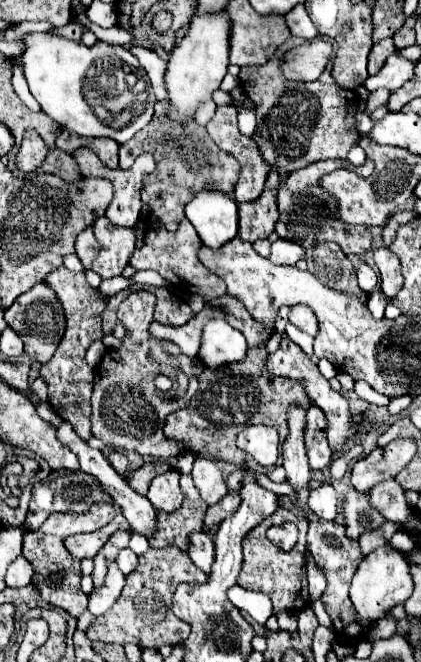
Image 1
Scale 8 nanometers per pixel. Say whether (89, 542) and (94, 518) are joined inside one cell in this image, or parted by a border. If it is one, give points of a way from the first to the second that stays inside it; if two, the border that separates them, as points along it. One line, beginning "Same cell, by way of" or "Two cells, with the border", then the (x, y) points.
Two cells, with the border (81, 560), (69, 553), (65, 547), (64, 538), (81, 533), (93, 533), (105, 527), (108, 523), (112, 522), (113, 516), (115, 516), (115, 506)

